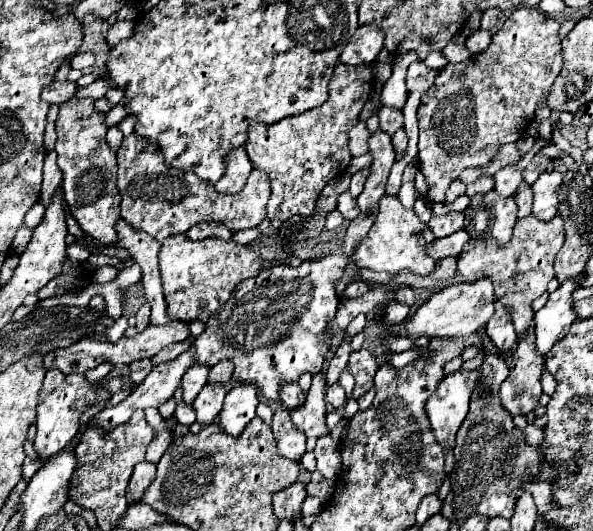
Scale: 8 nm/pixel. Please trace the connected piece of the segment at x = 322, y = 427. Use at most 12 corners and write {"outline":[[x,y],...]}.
{"outline":[[324,375],[312,379],[302,407],[292,411],[306,437],[330,435]]}

